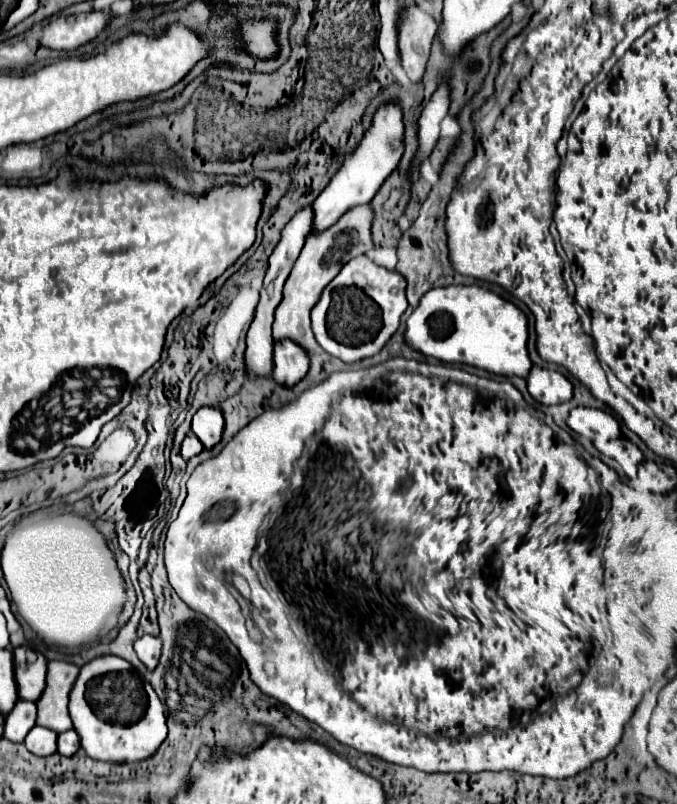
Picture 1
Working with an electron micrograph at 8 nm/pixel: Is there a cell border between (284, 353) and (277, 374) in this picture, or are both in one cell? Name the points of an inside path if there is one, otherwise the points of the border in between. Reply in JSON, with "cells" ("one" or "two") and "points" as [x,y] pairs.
{"cells":"one","points":[[282,362]]}

